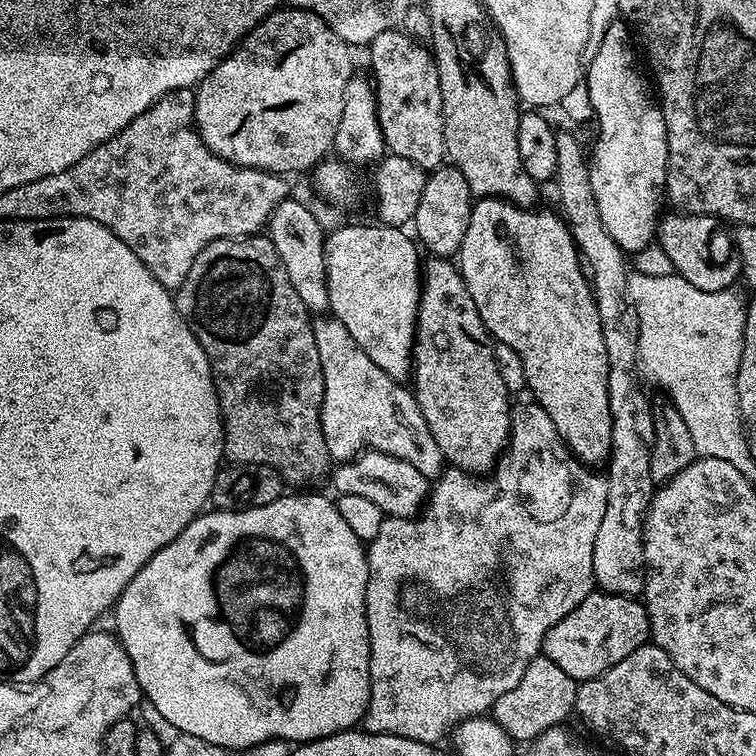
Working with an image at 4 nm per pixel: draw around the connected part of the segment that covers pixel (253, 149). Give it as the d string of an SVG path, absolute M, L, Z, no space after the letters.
M284 6L277 11L271 12L263 22L248 31L247 36L237 44L234 51L222 63L214 66L214 70L210 70L210 74L206 74L206 78L200 81L195 89L194 127L199 132L202 142L218 158L243 168L257 168L263 172L274 172L277 174L304 171L307 173L309 170L315 169L316 165L333 151L335 134L342 119L346 86L354 77L352 52L353 49L349 44L342 38L338 38L338 34L334 34L334 30L330 30L330 26L326 26L326 22L322 22L322 18L318 18L313 12L307 12L301 8L291 6Z

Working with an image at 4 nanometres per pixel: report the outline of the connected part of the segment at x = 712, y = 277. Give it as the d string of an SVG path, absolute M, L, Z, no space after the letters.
M672 214L676 216L661 215L658 220L658 243L670 258L672 271L687 280L698 290L726 291L731 289L741 279L739 256L729 255L729 260L719 264L712 257L712 235L716 232L717 217L694 216L691 214Z

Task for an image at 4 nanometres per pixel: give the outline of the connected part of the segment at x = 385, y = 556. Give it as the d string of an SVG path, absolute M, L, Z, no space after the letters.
M527 402L528 404L516 404L512 409L512 433L508 435L508 446L500 459L497 460L495 468L487 473L483 478L477 479L475 475L462 471L461 468L445 467L439 476L435 477L434 483L430 488L430 495L422 508L422 514L417 514L411 519L406 517L389 516L382 522L382 530L378 530L378 538L374 538L367 545L368 554L368 585L366 586L366 622L368 623L368 637L370 638L370 702L368 709L362 721L362 728L365 732L373 732L374 734L390 734L398 738L410 738L414 742L422 742L433 746L441 743L440 739L447 737L453 728L462 723L464 720L472 720L476 716L485 715L492 707L494 702L498 702L498 698L502 698L502 694L506 694L506 690L514 690L514 686L518 686L518 682L526 672L526 666L530 666L530 662L538 655L541 655L542 645L544 643L544 635L548 633L556 623L566 618L566 614L570 614L576 608L581 607L585 602L584 599L591 597L594 592L596 583L594 574L594 540L597 537L598 526L601 525L603 514L606 509L608 481L603 475L596 473L589 465L583 464L582 461L573 456L572 451L568 449L560 440L558 430L554 430L554 422L550 422L550 414L546 414L546 410L542 410L542 406L535 402Z

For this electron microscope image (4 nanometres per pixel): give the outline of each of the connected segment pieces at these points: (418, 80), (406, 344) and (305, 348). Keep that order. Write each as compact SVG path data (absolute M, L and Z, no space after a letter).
M401 30L383 32L367 45L368 64L372 67L371 83L376 98L376 118L384 135L384 147L391 155L401 156L425 170L435 170L445 163L444 155L444 115L442 114L442 94L438 82L435 59L427 47L415 44Z
M373 222L373 224L348 224L345 228L336 226L327 233L324 242L324 257L326 258L326 286L328 287L328 306L331 315L338 322L342 322L342 326L346 326L346 330L350 330L350 336L357 342L359 348L376 366L386 371L390 378L405 381L412 370L412 350L413 342L416 336L416 315L418 314L418 306L420 305L420 286L422 283L422 262L416 254L418 252L418 244L411 235L408 236L403 227L393 226L390 224L381 224Z
M267 235L207 244L194 258L186 282L175 289L174 299L180 319L187 322L198 338L212 368L220 416L224 420L225 457L236 466L270 466L278 470L285 485L293 484L296 490L311 489L308 487L324 475L325 479L330 472L330 457L320 421L324 383L312 329L313 317L302 298L298 298L298 290L290 286L286 266L282 266L282 258L278 258L278 250L274 250Z

